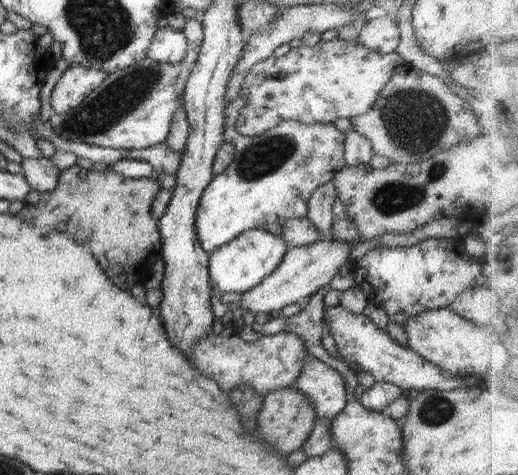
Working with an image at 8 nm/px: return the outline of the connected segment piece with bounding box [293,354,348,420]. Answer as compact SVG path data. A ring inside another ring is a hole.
M310 354L304 358L304 366L293 385L312 400L316 417L332 419L346 408L346 381L334 368Z

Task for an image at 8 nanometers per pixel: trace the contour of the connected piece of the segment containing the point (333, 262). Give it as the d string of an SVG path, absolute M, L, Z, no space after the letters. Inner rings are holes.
M361 239L354 240L353 242L340 242L334 240L319 240L314 244L308 244L304 246L292 247L290 246L282 258L282 262L276 267L276 270L272 271L258 286L247 290L242 293L242 299L239 301L238 305L240 308L245 310L250 310L252 314L269 313L271 315L278 315L280 310L288 304L303 303L305 302L311 294L314 294L317 290L320 290L324 285L327 285L332 277L338 272L338 269L346 262L348 259L353 259L354 248L357 242L361 242Z

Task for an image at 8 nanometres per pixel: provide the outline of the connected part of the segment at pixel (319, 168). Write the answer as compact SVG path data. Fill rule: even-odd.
M240 97L232 99L225 108L225 125L224 125L224 138L225 142L231 144L231 146L235 149L235 154L233 157L233 161L229 164L229 167L222 172L222 174L216 175L213 177L212 182L208 183L208 186L204 189L202 196L199 200L199 205L196 211L195 218L195 231L200 241L201 247L207 252L211 253L213 250L228 244L231 240L234 240L239 234L242 234L245 230L250 229L262 229L264 224L284 224L285 220L289 218L302 218L306 217L308 214L308 203L311 194L319 187L326 184L328 181L333 181L335 178L335 174L342 170L347 164L344 160L344 141L345 134L342 133L338 128L334 127L332 123L324 124L321 122L320 124L302 124L297 120L284 120L273 126L270 130L264 132L264 134L259 134L258 136L244 136L238 135L236 132L236 123L237 123L237 115L242 108L240 105Z

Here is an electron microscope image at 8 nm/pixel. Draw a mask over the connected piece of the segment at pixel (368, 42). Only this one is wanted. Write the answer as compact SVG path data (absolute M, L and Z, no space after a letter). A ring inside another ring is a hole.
M393 15L366 20L359 26L357 42L375 53L390 54L400 44L400 29Z

